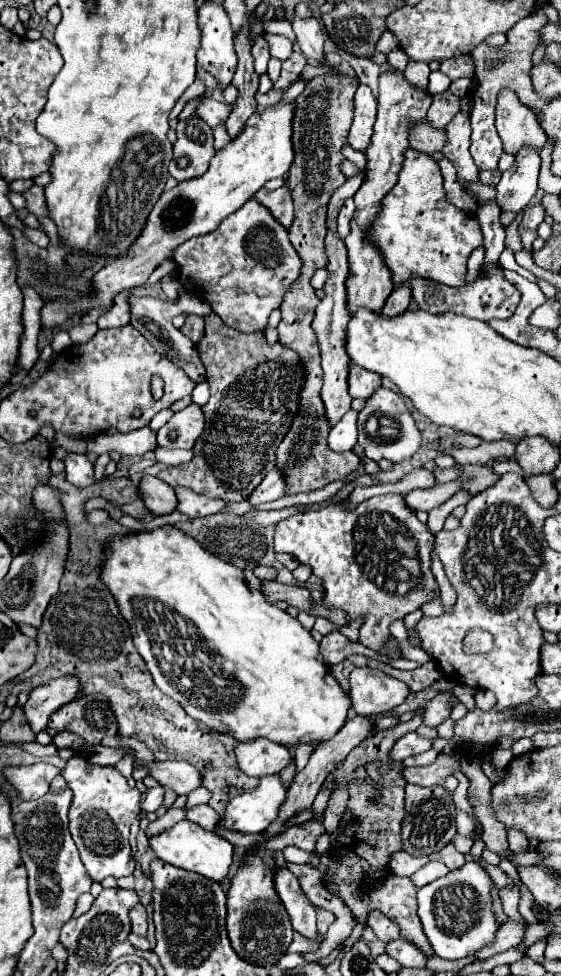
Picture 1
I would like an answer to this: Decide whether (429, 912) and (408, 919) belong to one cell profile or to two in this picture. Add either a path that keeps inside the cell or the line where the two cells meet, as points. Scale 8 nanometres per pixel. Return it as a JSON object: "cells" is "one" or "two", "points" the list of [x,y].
{"cells":"two","points":[[418,890],[418,914],[421,920],[423,931],[425,932],[426,938],[429,940],[430,946],[432,947],[434,954]]}

